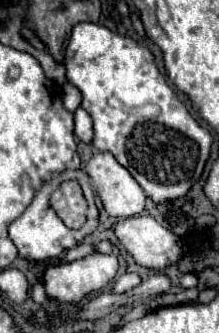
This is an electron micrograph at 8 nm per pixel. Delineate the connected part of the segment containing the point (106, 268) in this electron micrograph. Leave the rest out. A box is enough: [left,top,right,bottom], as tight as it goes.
[45,253,117,303]

